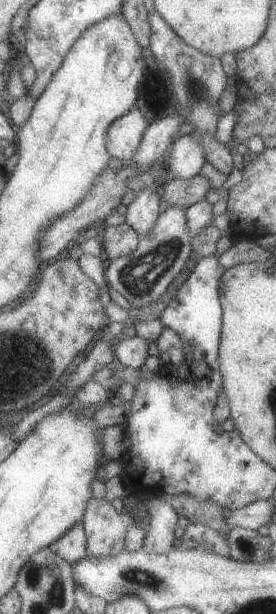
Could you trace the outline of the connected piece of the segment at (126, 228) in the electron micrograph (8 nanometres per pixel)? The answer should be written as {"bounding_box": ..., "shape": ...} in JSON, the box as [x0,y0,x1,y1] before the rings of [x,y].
{"bounding_box":[104,221,143,260],"shape":[[[127,221],[121,226],[107,227],[104,234],[104,249],[107,257],[117,260],[136,253],[143,237]]]}

